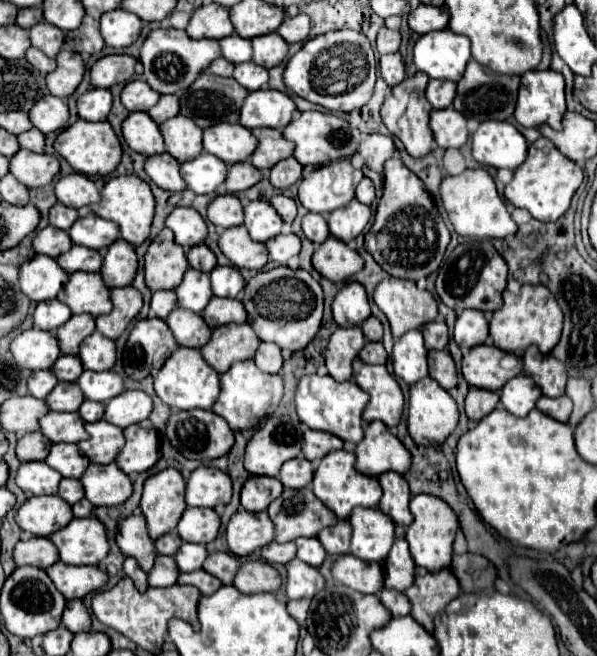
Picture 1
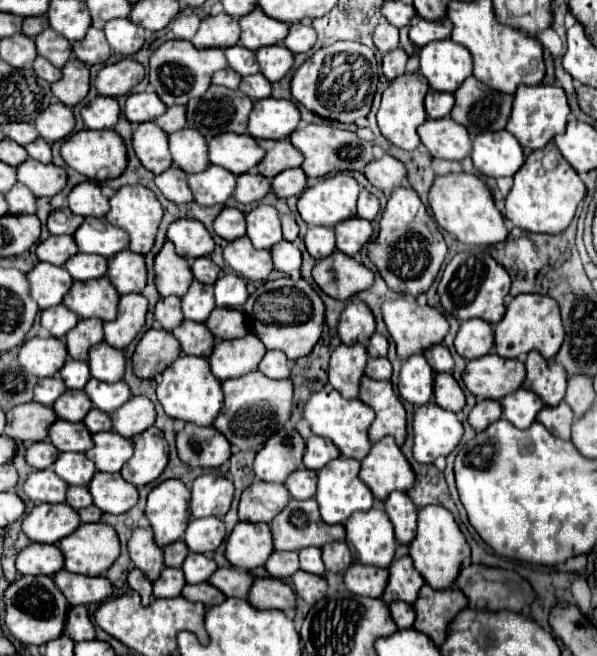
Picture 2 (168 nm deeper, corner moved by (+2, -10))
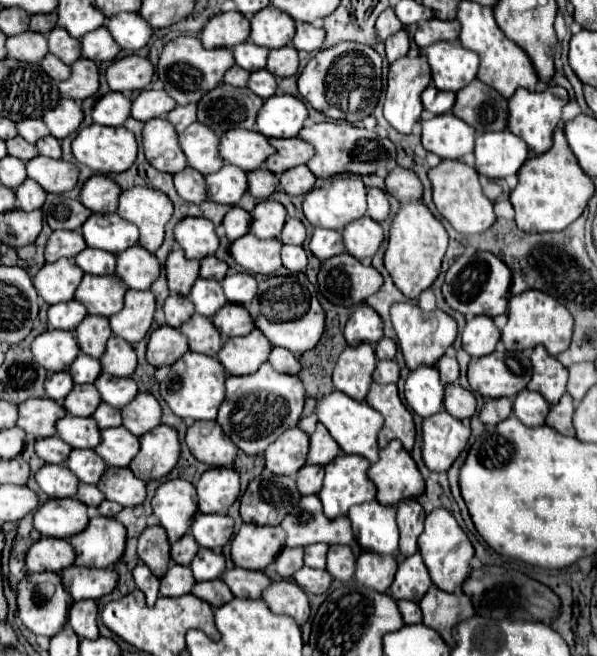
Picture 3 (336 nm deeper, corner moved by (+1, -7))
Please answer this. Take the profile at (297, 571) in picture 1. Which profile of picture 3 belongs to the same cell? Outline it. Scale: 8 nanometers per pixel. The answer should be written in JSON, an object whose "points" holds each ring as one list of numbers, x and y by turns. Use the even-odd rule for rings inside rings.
{"points":[[303,567,299,569,293,579,297,581,297,585,307,591,307,593,327,593,327,589,331,587,331,581,333,577,325,571,325,569,309,569,309,567]]}

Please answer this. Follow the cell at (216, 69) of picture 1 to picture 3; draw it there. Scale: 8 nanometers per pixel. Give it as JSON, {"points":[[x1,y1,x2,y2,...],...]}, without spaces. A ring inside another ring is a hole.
{"points":[[233,65,227,73,225,73,225,83,233,85,233,87,245,87,247,83,247,77,249,77,249,71,243,71,239,65]]}

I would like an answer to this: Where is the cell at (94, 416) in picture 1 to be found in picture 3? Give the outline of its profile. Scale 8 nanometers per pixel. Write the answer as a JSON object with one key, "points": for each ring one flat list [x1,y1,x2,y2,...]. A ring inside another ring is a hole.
{"points":[[101,403,97,407,97,411,93,413,93,419,97,421,97,425,101,429,107,429,107,427,119,427,121,425,121,411,107,405,107,403]]}

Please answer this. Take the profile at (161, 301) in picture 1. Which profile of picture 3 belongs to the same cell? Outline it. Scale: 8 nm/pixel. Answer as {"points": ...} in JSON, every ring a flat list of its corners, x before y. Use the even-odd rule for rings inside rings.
{"points":[[171,293,171,295,165,299,163,311,165,311,167,325,169,325,169,327,175,327,175,329,179,329,179,327,195,313,191,301,189,301,187,297,183,297,183,295,177,295,177,293]]}

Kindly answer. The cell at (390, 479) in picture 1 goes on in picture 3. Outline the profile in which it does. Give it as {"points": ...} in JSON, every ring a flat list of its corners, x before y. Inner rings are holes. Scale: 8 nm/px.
{"points":[[403,499,397,503,397,525,399,525,399,553,403,557,417,551,417,537,423,531,425,511,417,499]]}

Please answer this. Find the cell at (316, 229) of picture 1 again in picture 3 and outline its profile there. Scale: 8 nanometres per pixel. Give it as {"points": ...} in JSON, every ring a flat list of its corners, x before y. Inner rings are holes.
{"points":[[315,229,313,237,311,237,311,243,309,243,309,249,321,261,331,259,331,257,345,251,341,233,333,231,333,229]]}

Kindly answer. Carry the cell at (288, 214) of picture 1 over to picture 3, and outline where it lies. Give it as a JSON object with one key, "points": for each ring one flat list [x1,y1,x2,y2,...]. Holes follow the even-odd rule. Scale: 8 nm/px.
{"points":[[289,217,289,219,285,221,281,239,283,239,283,243,301,245,301,243,305,241,305,227,303,227,303,223,301,223,299,219,295,219,295,217]]}

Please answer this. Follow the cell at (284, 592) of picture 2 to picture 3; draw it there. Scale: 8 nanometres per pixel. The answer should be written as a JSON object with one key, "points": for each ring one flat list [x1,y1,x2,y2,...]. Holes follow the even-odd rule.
{"points":[[273,581,267,591,263,591,261,599,273,613,291,615,299,625,303,625,309,617,309,599,305,591,293,581]]}

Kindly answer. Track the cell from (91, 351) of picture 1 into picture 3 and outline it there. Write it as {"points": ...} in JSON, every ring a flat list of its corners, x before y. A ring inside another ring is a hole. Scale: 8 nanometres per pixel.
{"points":[[109,337,105,353,99,359,103,373,115,375,115,377,129,377,135,371,137,357,133,347,121,339,121,337]]}

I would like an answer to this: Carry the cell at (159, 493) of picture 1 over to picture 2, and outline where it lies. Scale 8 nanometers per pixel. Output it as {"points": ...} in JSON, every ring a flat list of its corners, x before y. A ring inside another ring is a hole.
{"points":[[166,480,148,494,146,518,154,528,158,546,168,546,182,538,190,520,190,490,180,480]]}

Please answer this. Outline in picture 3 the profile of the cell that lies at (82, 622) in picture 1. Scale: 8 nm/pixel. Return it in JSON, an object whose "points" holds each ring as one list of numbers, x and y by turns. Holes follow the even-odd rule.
{"points":[[91,599,75,601,69,611,69,625,81,639,99,637,97,631,97,603]]}

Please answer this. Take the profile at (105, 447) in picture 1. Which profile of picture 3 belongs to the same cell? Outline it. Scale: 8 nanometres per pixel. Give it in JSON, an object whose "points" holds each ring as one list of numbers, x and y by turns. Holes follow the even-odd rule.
{"points":[[125,427,103,429,101,443,95,447,95,453,111,467,127,467,139,451,139,439,131,435]]}

